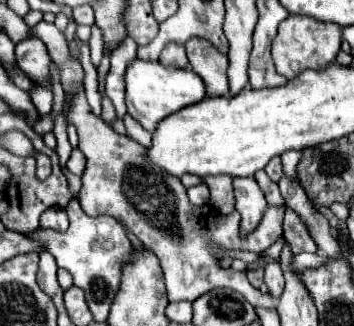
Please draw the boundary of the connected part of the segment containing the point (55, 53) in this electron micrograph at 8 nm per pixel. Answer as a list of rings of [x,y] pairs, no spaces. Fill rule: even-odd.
[[[41,20],[33,28],[33,34],[37,34],[45,42],[51,60],[61,68],[63,88],[67,94],[71,94],[71,108],[67,112],[67,120],[77,128],[79,150],[87,158],[87,170],[81,178],[83,186],[79,194],[83,210],[89,216],[107,214],[117,220],[123,220],[127,230],[135,238],[139,238],[143,246],[151,248],[157,254],[163,268],[169,302],[195,300],[213,288],[225,286],[243,294],[254,307],[276,309],[278,299],[275,300],[269,294],[261,294],[259,290],[255,290],[245,274],[235,272],[231,268],[221,268],[221,258],[211,252],[211,246],[215,244],[221,250],[265,252],[283,234],[281,222],[285,208],[267,206],[261,224],[247,238],[241,238],[239,234],[241,220],[237,212],[221,216],[217,220],[217,226],[207,224],[201,218],[193,218],[193,206],[187,198],[187,190],[181,184],[181,180],[173,178],[171,174],[165,174],[165,170],[161,170],[159,166],[153,168],[153,162],[145,158],[145,148],[141,144],[137,144],[129,136],[119,136],[107,122],[93,116],[83,92],[81,62],[69,56],[69,46],[65,42],[63,32],[55,24],[47,24]],[[121,172],[123,172],[123,192],[121,192]]]

